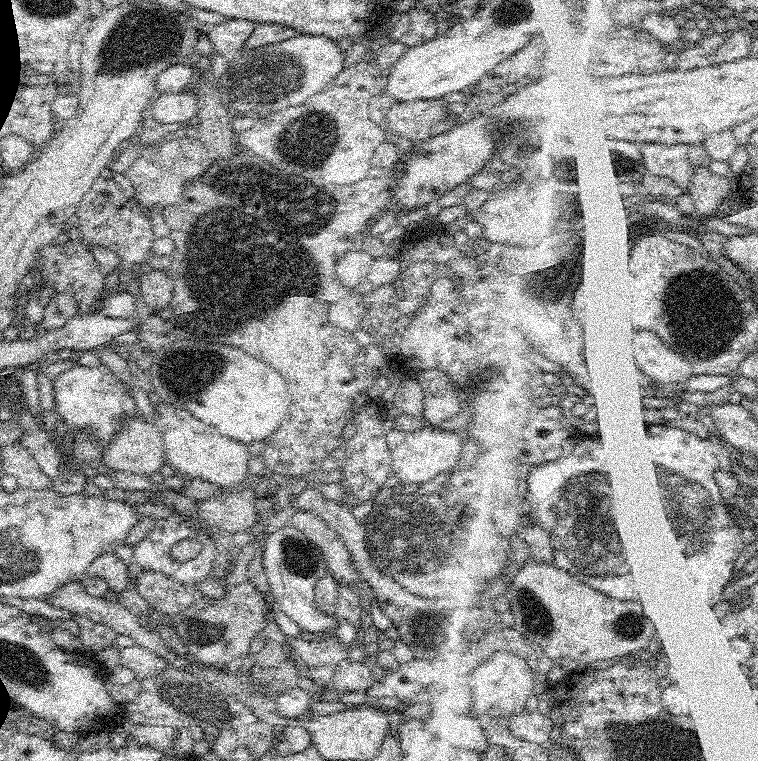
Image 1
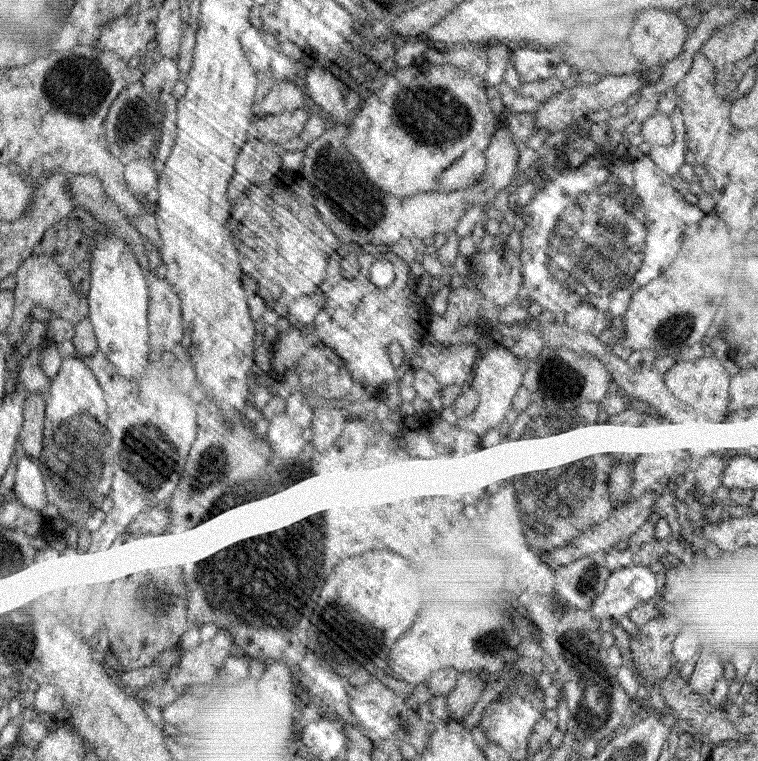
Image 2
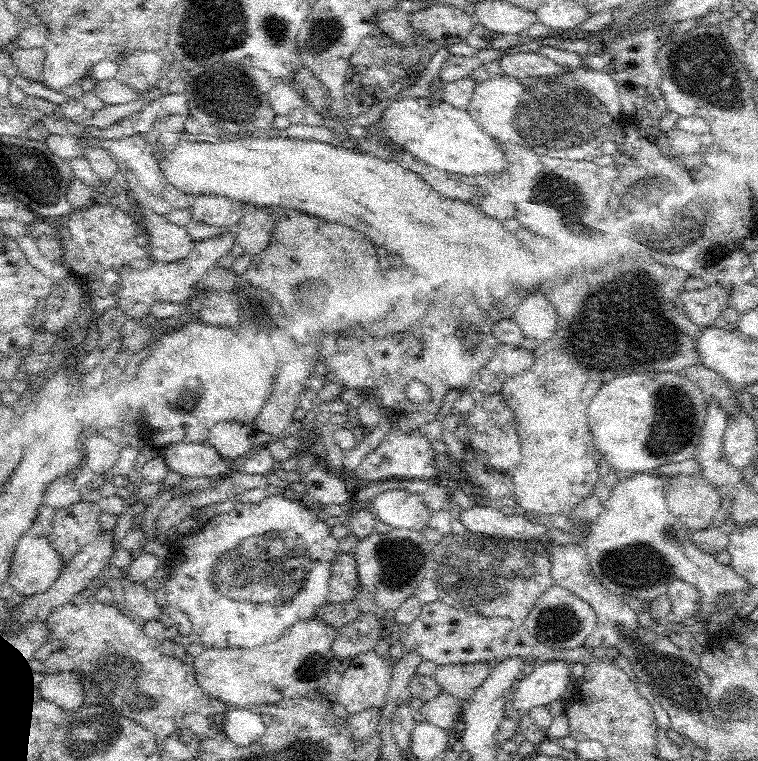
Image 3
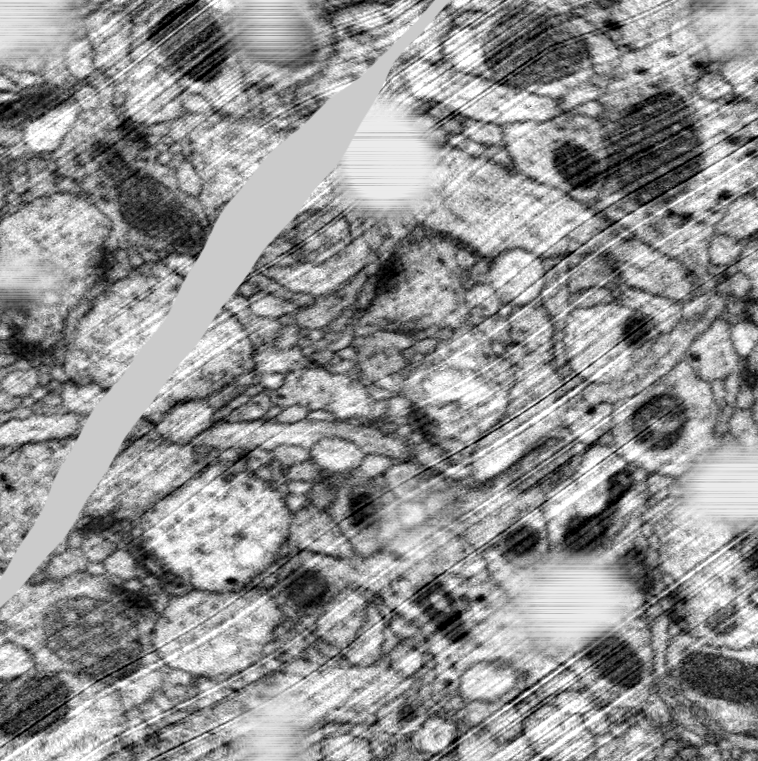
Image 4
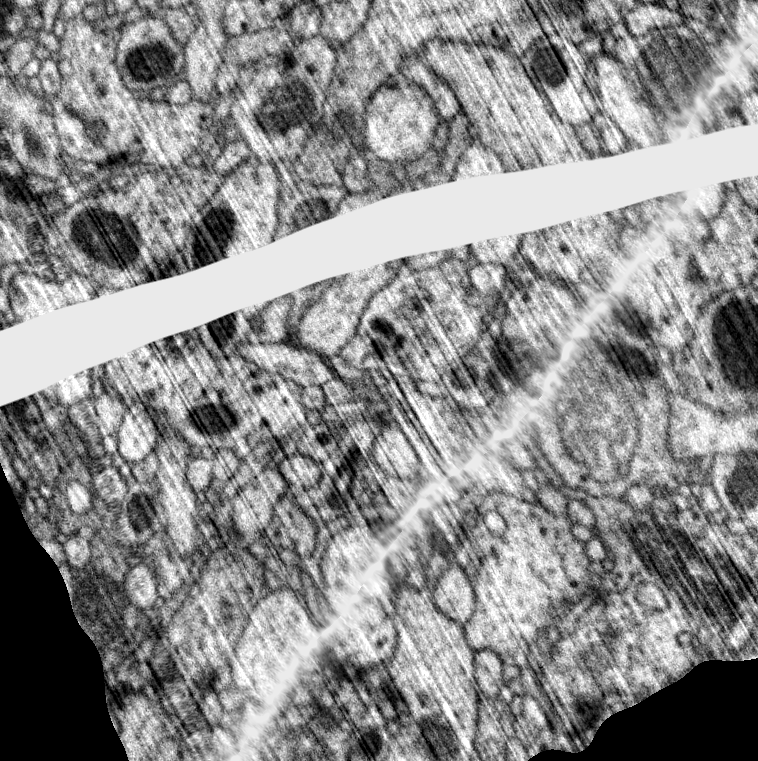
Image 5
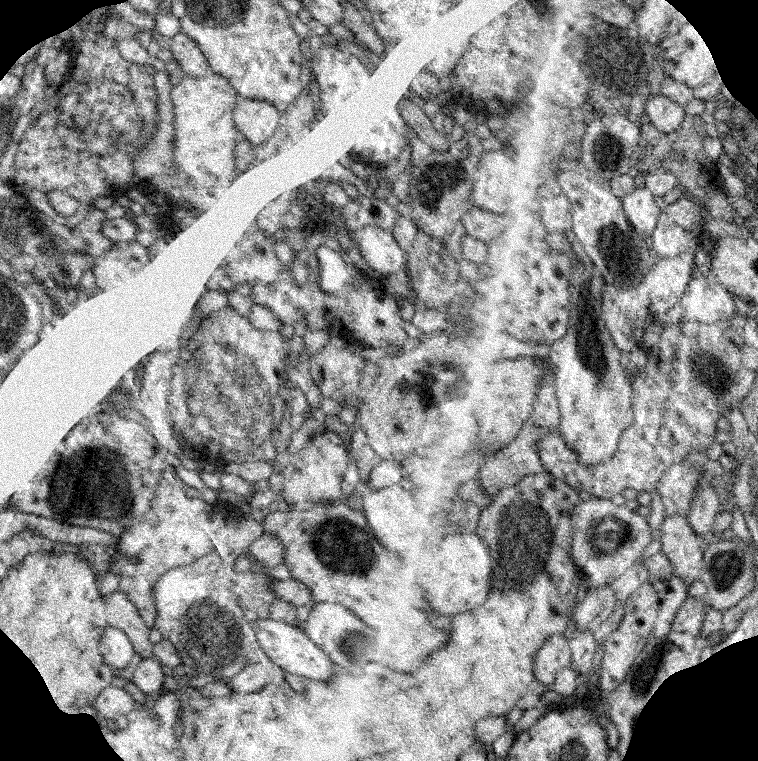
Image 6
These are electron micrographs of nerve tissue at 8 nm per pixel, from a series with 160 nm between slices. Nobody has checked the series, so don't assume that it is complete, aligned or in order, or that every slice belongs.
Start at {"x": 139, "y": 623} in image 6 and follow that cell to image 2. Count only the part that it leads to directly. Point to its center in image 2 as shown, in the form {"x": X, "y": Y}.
{"x": 30, "y": 441}

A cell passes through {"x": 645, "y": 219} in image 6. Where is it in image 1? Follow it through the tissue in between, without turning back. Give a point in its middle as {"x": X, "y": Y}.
{"x": 292, "y": 564}

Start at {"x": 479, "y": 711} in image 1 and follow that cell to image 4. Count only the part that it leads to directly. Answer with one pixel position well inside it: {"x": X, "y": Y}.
{"x": 337, "y": 626}

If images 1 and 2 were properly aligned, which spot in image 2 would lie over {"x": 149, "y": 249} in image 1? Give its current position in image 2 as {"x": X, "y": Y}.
{"x": 206, "y": 657}

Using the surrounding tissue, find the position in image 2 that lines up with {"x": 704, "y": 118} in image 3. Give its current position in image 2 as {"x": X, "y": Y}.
{"x": 43, "y": 619}

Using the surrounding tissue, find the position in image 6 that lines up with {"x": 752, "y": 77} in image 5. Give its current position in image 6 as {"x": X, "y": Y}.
{"x": 130, "y": 684}

